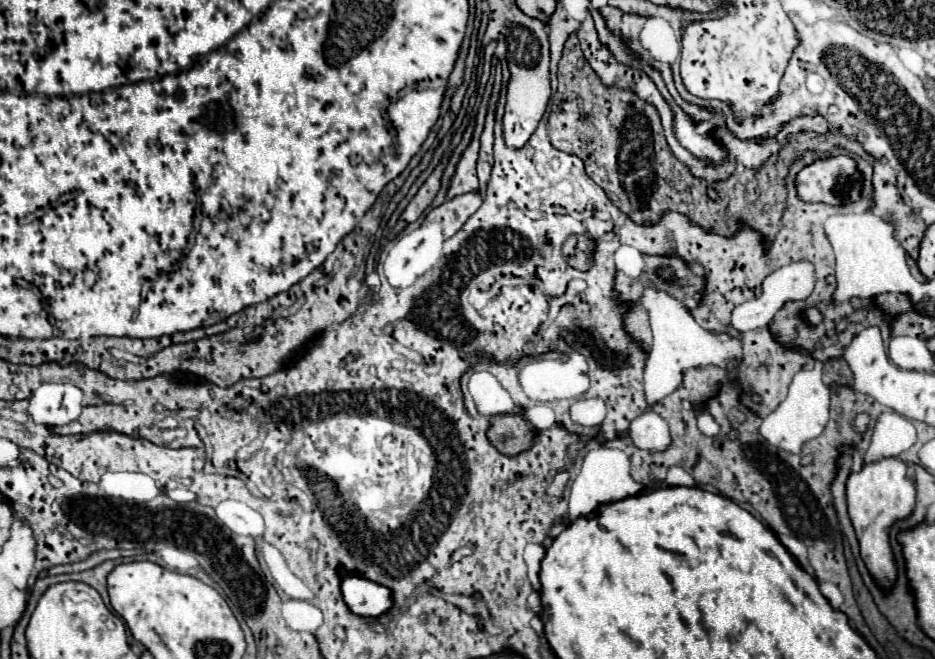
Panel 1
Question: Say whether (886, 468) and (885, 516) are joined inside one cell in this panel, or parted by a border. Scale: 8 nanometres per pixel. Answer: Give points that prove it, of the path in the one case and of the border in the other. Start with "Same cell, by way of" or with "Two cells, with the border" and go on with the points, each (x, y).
Same cell, by way of (888, 492)

